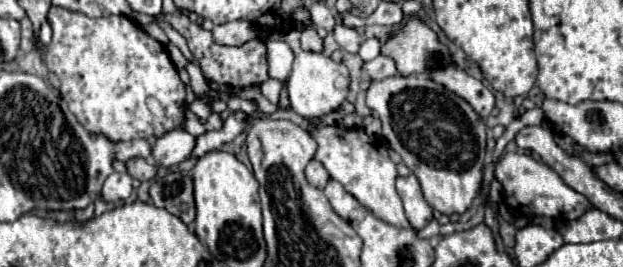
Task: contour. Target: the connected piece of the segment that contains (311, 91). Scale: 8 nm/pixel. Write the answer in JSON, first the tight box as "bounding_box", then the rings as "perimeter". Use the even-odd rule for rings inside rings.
{"bounding_box":[268,31,350,117],"perimeter":[[[286,31],[286,35],[268,35],[270,39],[282,39],[286,41],[294,51],[294,67],[288,77],[288,93],[290,93],[290,105],[292,111],[302,117],[324,117],[338,109],[348,95],[350,75],[344,63],[334,63],[330,57],[322,53],[304,51],[300,47],[300,33],[298,31]]]}

